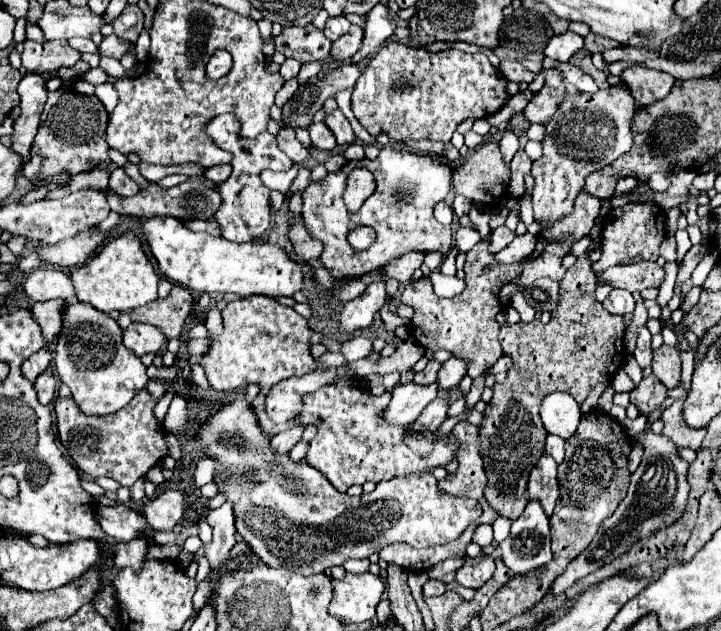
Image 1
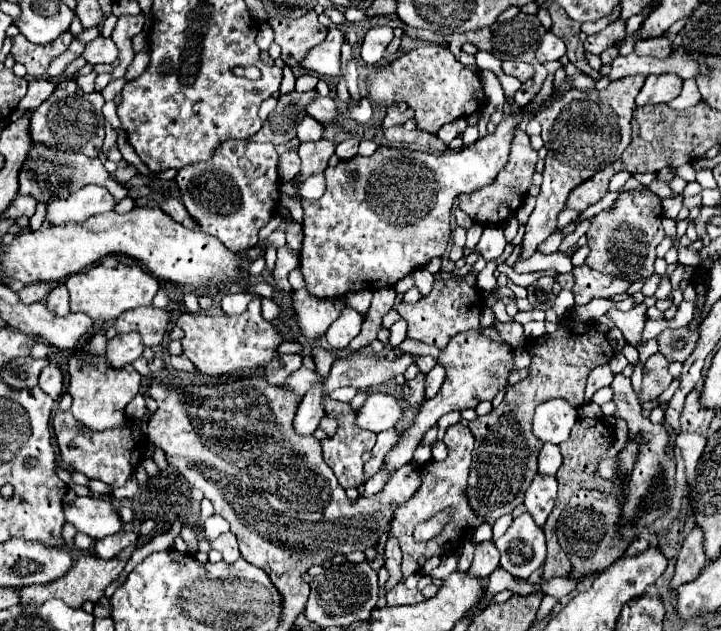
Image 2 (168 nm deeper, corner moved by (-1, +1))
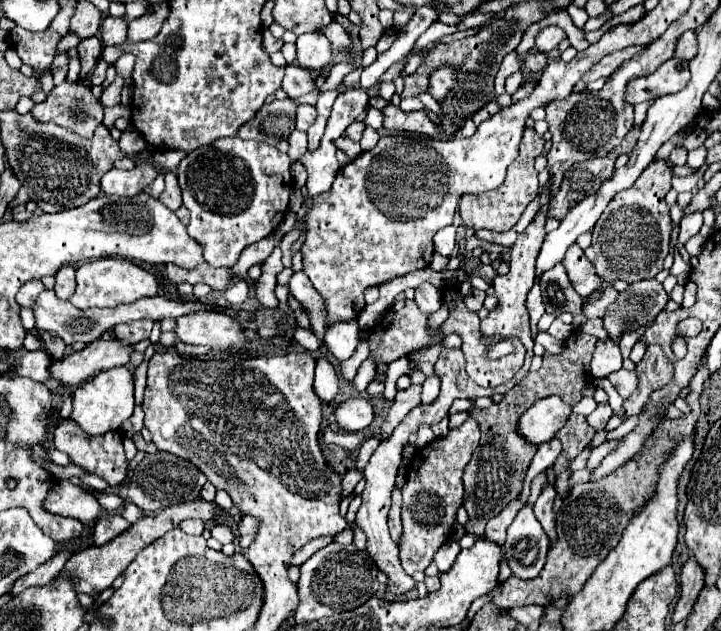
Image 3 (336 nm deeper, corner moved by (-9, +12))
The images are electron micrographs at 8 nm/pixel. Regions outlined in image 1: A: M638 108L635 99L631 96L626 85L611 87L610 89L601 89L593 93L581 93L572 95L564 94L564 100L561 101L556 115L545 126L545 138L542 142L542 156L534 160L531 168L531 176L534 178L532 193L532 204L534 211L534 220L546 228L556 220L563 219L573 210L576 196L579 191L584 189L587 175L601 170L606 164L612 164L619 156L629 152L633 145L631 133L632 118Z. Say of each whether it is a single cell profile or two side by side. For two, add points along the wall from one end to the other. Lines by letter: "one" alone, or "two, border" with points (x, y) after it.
A: one

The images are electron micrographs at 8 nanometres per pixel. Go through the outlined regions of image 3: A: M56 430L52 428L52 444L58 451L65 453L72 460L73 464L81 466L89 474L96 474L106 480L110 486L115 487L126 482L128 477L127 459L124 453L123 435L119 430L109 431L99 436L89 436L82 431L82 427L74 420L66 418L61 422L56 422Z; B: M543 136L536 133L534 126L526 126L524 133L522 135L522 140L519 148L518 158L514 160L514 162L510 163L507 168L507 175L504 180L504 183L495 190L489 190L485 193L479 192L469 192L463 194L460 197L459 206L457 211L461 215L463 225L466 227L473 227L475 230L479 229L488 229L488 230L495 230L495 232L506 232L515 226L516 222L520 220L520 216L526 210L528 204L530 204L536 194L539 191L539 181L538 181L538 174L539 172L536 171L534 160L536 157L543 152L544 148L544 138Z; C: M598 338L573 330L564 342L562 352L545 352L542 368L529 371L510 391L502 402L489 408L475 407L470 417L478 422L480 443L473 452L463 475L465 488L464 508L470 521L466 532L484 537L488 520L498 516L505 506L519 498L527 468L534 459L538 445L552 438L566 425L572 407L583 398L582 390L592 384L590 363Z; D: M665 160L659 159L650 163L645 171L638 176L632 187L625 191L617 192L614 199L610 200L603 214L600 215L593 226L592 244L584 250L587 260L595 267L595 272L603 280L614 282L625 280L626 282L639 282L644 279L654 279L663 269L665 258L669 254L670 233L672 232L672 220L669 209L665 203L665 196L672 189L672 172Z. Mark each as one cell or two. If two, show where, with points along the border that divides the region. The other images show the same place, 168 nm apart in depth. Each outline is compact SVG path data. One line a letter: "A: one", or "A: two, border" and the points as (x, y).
A: one
B: one
C: two, border (572, 406), (559, 395), (552, 394), (538, 399), (519, 418), (517, 429), (537, 445)
D: one

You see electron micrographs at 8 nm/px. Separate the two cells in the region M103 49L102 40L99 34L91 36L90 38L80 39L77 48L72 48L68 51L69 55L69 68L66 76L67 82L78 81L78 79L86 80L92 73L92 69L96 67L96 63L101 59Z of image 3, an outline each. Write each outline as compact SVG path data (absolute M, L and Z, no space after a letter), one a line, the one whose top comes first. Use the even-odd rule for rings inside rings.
M99 34L90 38L80 39L77 46L79 61L81 61L81 69L79 77L86 80L92 73L92 69L96 67L96 63L101 59L103 49L102 40Z
M72 48L68 51L69 55L69 68L66 76L67 82L74 82L80 79L79 73L81 69L81 61L79 61L79 55L77 48Z

